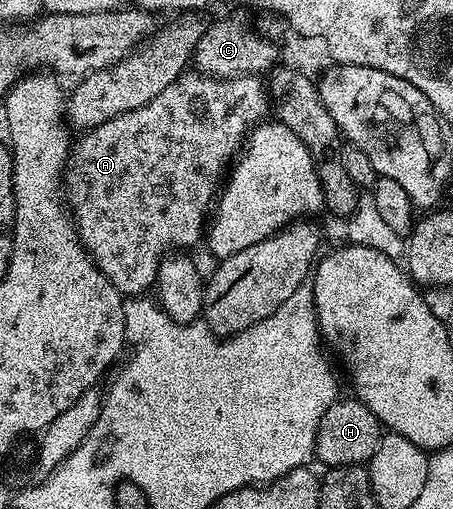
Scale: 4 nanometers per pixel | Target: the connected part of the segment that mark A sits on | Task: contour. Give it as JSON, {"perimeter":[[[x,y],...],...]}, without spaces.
{"perimeter":[[[186,72],[171,83],[155,100],[143,104],[143,108],[135,108],[131,112],[123,112],[103,124],[99,124],[88,132],[82,133],[82,138],[76,139],[69,155],[68,163],[63,175],[63,194],[67,199],[68,209],[71,211],[71,222],[81,239],[81,244],[89,254],[89,259],[99,268],[99,272],[111,282],[123,296],[141,296],[145,290],[154,285],[157,280],[157,269],[161,259],[170,252],[181,252],[185,246],[193,246],[202,241],[207,230],[207,219],[215,205],[215,199],[223,186],[223,179],[227,171],[234,165],[235,159],[240,155],[247,135],[254,126],[266,121],[271,114],[271,95],[266,83],[260,77],[248,74],[242,78],[209,78],[205,74]]]}

